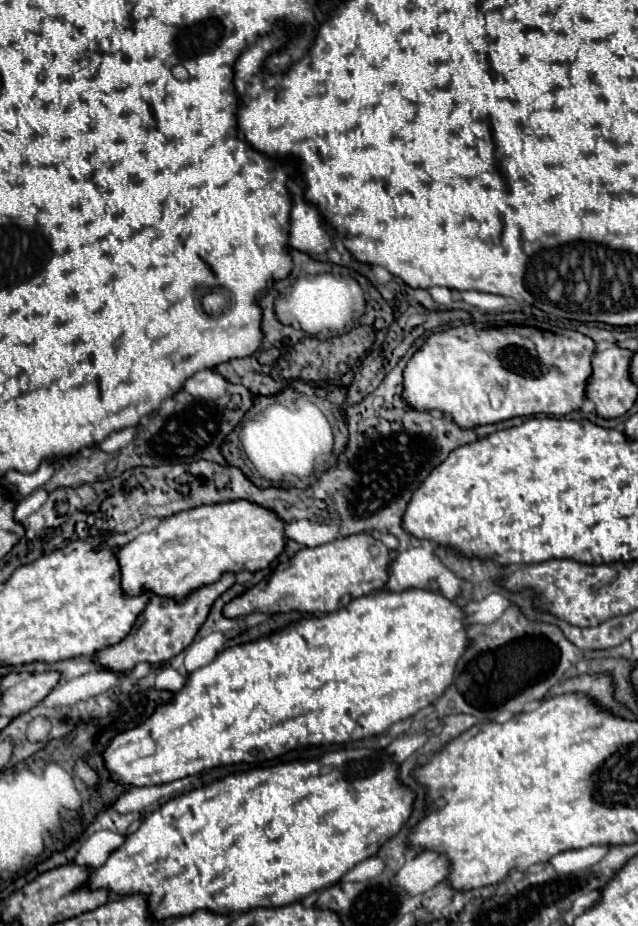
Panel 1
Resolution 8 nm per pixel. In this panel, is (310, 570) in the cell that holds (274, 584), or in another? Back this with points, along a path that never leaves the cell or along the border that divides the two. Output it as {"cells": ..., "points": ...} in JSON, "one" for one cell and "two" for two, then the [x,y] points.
{"cells":"one","points":[[308,580]]}

